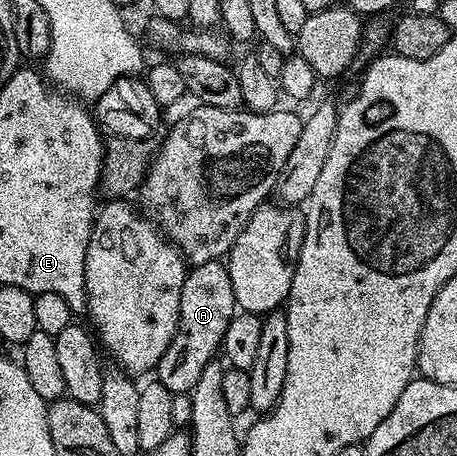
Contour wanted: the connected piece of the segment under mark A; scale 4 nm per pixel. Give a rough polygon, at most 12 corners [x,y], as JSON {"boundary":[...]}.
{"boundary":[[224,262],[186,274],[156,382],[192,391],[238,310]]}

